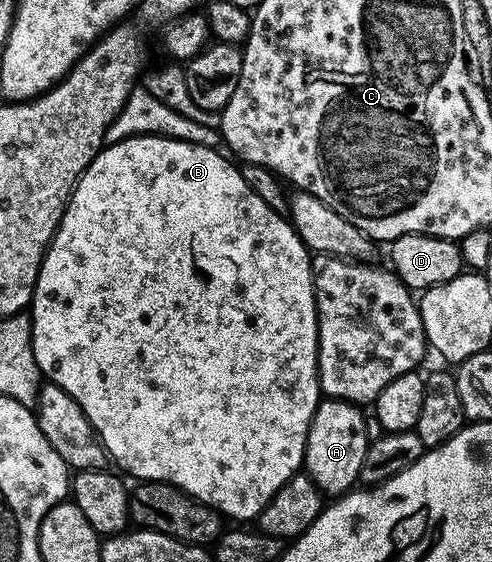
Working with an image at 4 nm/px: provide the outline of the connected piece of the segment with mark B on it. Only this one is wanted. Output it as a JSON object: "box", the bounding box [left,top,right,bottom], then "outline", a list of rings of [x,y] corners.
{"box":[33,135,323,522],"outline":[[[133,135],[102,147],[78,178],[61,216],[61,225],[45,251],[33,287],[33,353],[42,377],[79,402],[105,448],[106,457],[112,463],[114,460],[122,473],[130,472],[137,482],[158,480],[160,484],[170,484],[214,508],[222,517],[253,522],[273,495],[302,471],[311,418],[323,399],[317,377],[314,270],[311,253],[292,223],[282,213],[271,210],[271,206],[247,186],[240,167],[232,159],[224,160],[219,152],[216,147],[163,135]]]}

